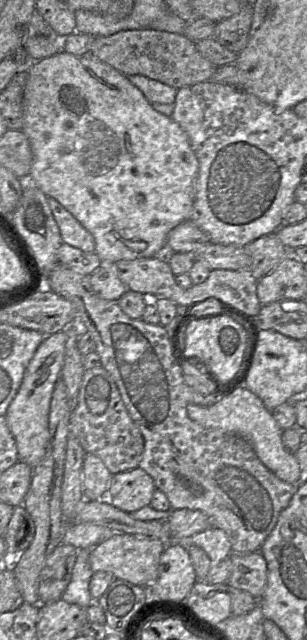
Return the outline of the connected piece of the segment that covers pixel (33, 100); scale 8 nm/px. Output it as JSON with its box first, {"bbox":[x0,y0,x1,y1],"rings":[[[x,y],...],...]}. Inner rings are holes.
{"bbox":[22,50,199,263],"rings":[[[61,50],[53,56],[31,61],[25,67],[28,71],[28,79],[24,90],[22,131],[27,135],[33,153],[33,162],[27,182],[39,188],[47,197],[58,200],[93,235],[94,251],[102,263],[116,263],[120,260],[162,255],[166,251],[169,232],[180,223],[189,220],[192,212],[199,164],[187,134],[172,118],[156,111],[126,75],[96,58],[76,56]]]}

